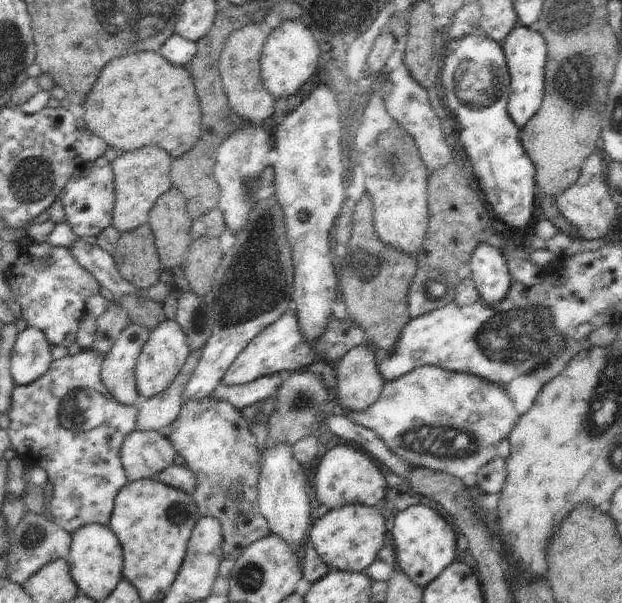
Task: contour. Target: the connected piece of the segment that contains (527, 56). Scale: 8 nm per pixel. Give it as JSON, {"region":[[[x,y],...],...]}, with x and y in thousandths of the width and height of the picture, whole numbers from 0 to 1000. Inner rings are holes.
{"region":[[[839,43],[820,51],[814,61],[809,85],[820,124],[820,159],[817,164],[817,191],[836,217],[865,186],[871,171],[876,144],[876,109],[879,101],[879,76],[875,61],[857,51],[854,45]]]}

